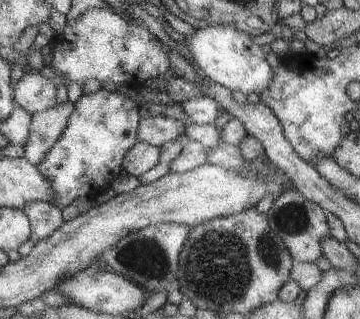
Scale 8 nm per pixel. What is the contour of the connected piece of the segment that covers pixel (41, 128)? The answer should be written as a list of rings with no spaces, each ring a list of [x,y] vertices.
[[[69,100],[56,103],[51,108],[31,114],[29,132],[23,143],[23,157],[32,165],[42,159],[43,153],[58,139],[66,125],[74,104]]]

